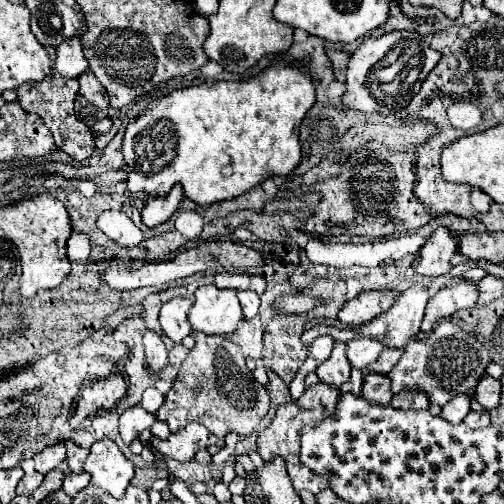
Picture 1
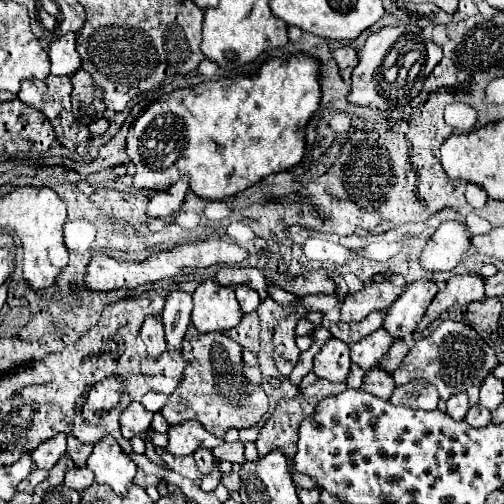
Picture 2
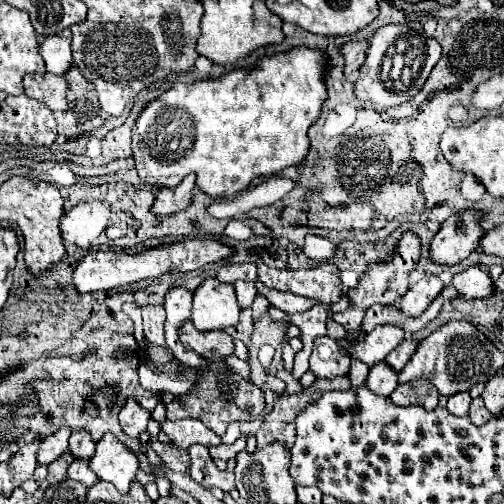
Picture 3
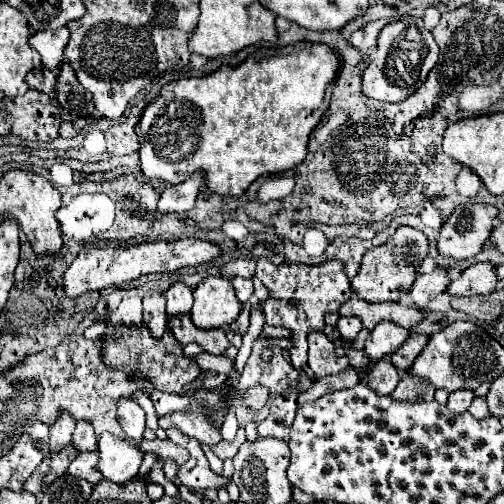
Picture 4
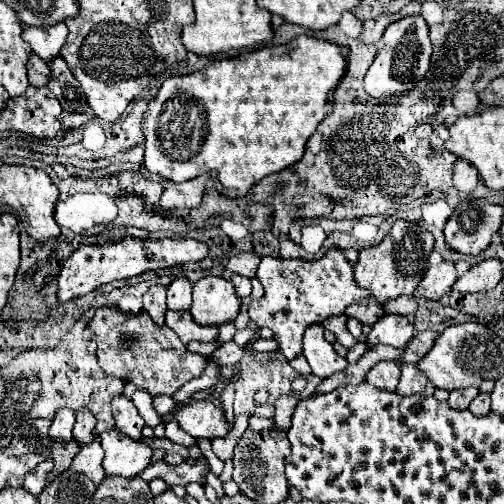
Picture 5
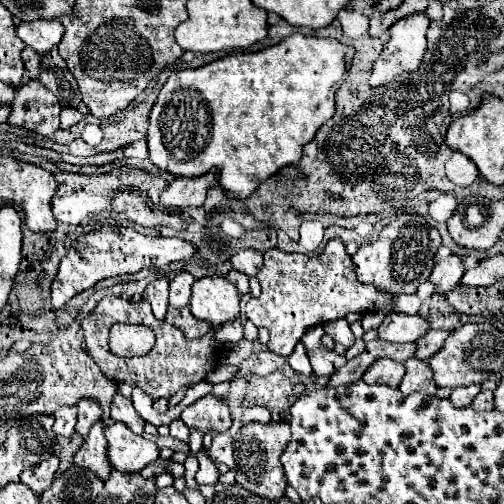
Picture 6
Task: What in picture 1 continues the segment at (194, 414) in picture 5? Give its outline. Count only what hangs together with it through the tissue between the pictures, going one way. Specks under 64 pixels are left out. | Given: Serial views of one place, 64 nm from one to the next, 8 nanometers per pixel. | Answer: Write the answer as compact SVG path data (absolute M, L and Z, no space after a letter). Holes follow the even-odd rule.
M192 422L186 428L182 428L180 432L174 432L170 438L166 438L166 440L156 438L152 444L154 444L154 450L162 456L188 462L194 458L194 454L200 448L218 444L218 438L212 436L212 432L208 432L208 428L204 428L202 424Z

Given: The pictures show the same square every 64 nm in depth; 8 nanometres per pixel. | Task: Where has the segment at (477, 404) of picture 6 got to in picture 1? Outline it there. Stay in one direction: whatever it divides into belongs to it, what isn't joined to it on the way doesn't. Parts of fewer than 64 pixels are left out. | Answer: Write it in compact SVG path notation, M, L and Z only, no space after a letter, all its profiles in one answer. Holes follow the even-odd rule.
M470 410L470 414L464 418L464 424L468 424L470 428L484 428L484 426L490 426L490 414L488 414L486 410L482 410L482 412Z

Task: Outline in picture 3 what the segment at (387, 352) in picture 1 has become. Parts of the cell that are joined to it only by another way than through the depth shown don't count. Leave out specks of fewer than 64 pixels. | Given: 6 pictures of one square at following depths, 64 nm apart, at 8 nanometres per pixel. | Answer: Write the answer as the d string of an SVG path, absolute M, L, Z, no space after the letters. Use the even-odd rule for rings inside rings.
M408 338L408 340L404 340L386 360L388 360L388 364L392 364L392 368L396 370L396 372L400 372L406 364L408 364L408 360L412 358L412 354L416 352L416 348L418 348L418 340L416 338Z

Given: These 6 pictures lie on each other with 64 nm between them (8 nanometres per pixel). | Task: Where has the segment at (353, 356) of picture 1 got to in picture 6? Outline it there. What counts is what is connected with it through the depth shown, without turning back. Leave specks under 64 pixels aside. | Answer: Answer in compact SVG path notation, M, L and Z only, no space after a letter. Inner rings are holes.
M388 314L378 326L378 338L388 342L414 342L430 330L430 322L420 314Z

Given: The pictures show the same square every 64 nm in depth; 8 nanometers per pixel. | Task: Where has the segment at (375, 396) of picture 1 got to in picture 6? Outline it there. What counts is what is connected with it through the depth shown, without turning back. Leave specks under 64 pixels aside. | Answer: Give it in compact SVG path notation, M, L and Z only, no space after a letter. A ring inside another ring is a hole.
M380 358L378 362L374 362L362 376L364 382L368 384L388 384L392 388L400 386L402 378L406 374L404 364L396 362L396 360L388 360L388 358Z

